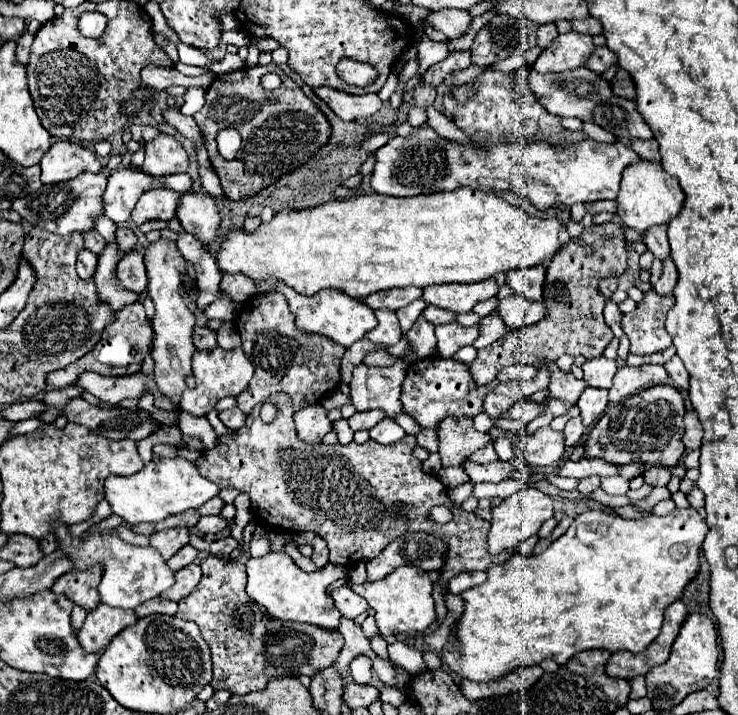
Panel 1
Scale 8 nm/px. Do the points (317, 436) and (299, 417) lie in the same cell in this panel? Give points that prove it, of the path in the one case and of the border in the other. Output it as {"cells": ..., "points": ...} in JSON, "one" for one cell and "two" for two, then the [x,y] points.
{"cells":"one","points":[[306,430]]}

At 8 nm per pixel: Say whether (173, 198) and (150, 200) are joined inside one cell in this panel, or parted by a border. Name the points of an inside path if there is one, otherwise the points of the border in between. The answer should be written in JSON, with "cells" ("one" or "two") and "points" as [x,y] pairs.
{"cells":"one","points":[[162,197]]}

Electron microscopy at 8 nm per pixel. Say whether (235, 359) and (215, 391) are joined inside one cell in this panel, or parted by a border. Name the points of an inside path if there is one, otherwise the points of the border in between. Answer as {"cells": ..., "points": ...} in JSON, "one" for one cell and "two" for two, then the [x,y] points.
{"cells":"one","points":[[224,379],[216,384]]}

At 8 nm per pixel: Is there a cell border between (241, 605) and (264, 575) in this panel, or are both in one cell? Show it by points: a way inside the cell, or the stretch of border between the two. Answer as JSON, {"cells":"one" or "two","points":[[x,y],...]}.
{"cells":"two","points":[[243,559],[248,575],[246,584],[247,595],[257,605],[260,605],[260,608],[268,616],[325,628]]}

